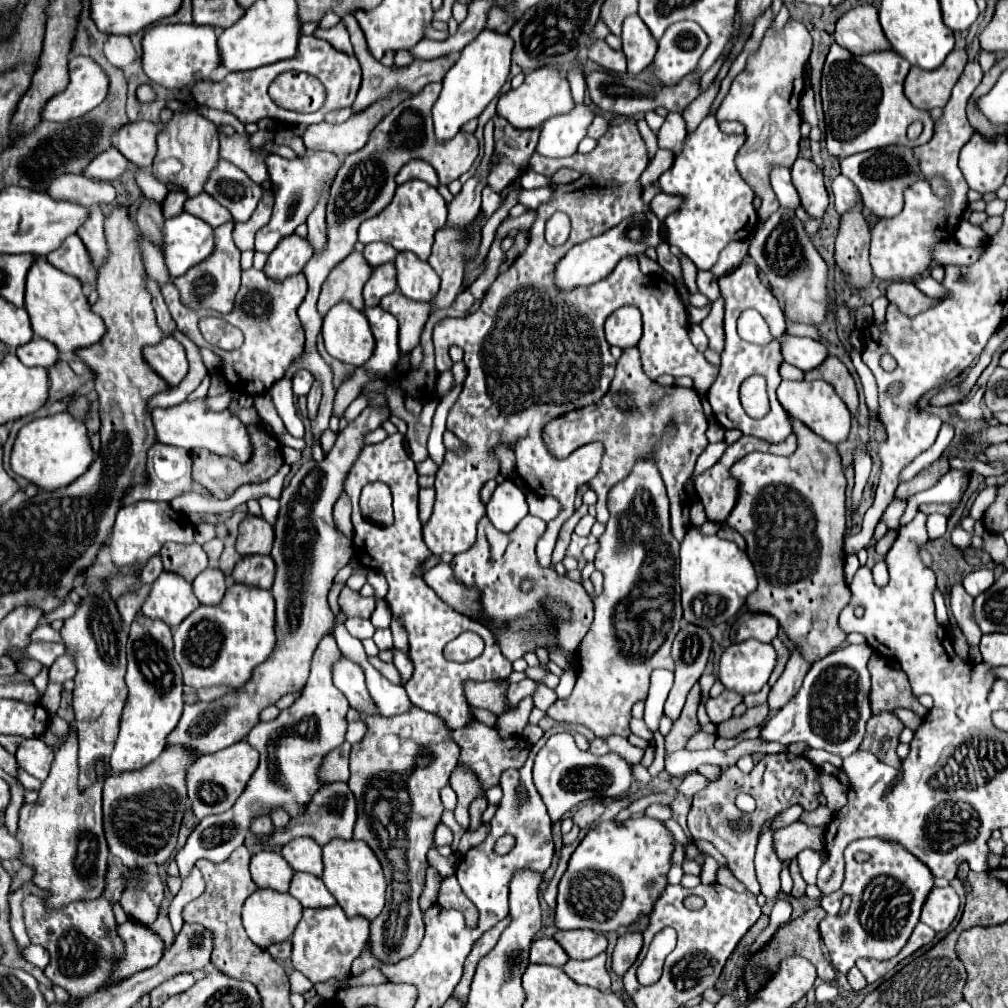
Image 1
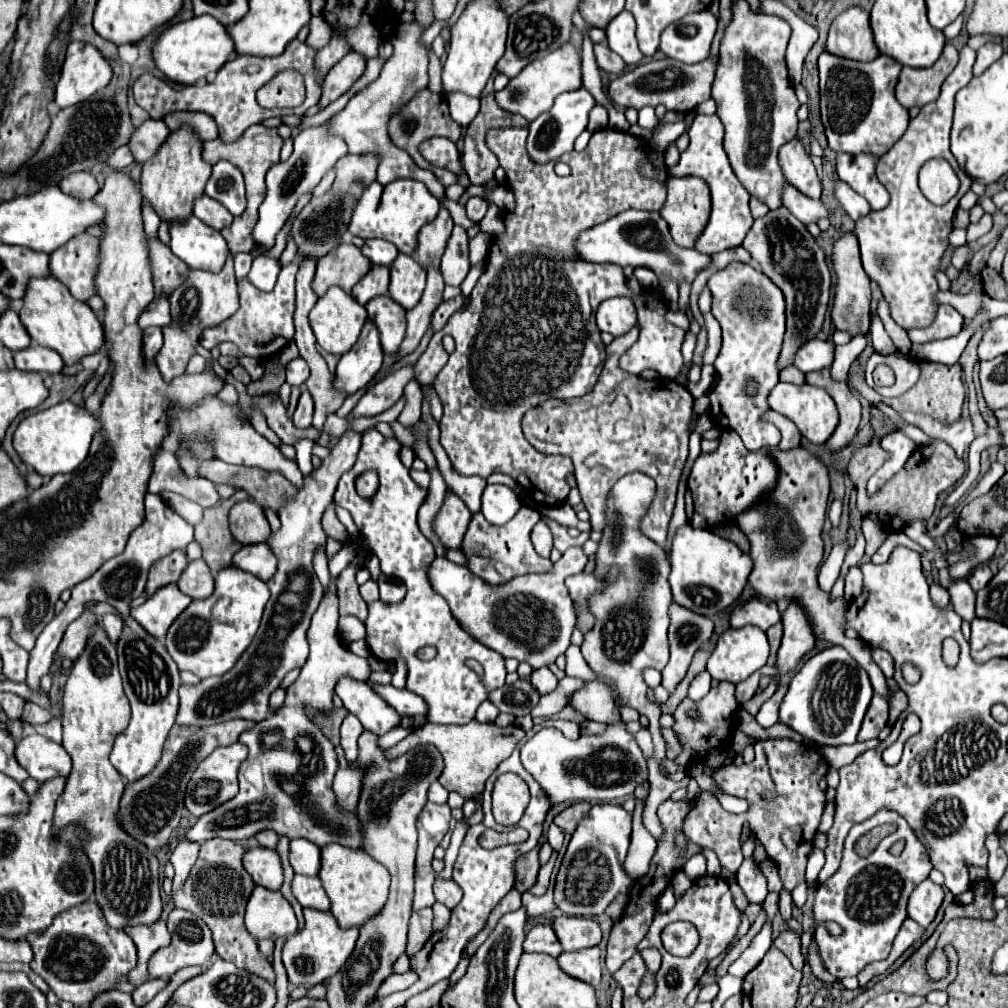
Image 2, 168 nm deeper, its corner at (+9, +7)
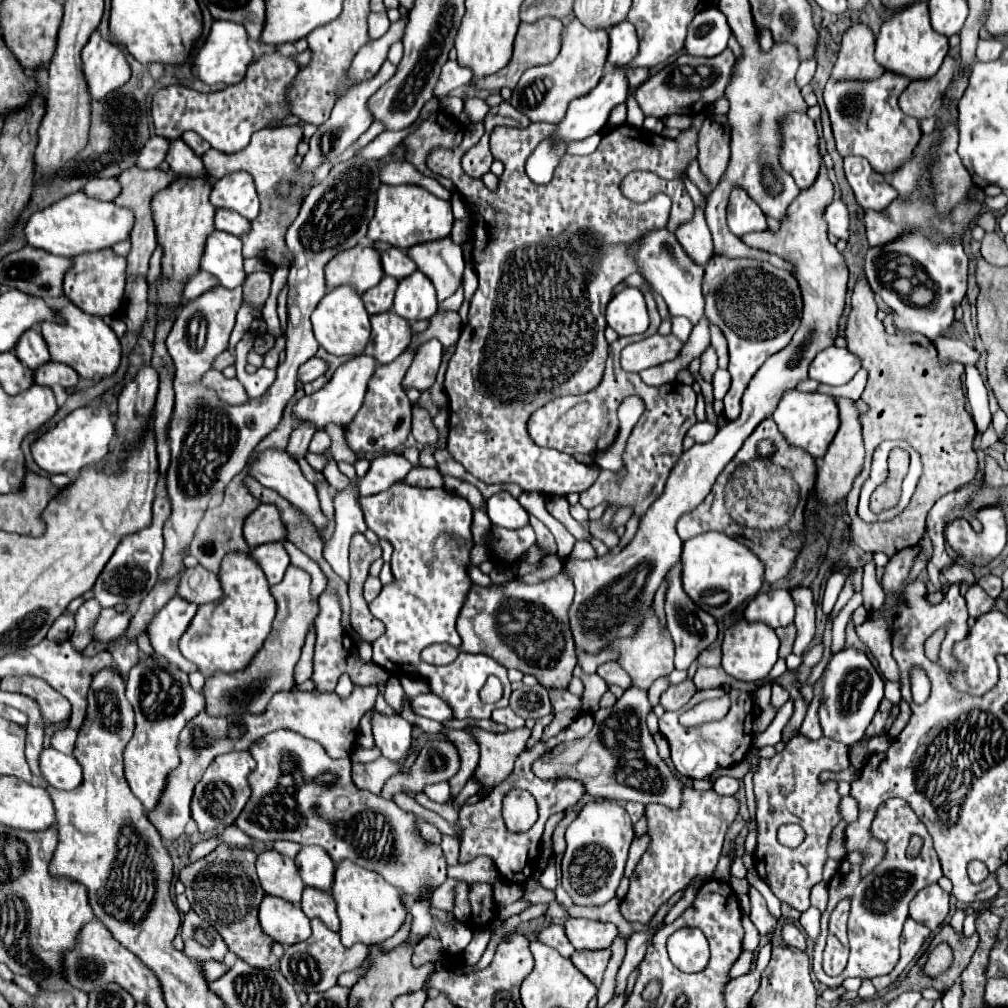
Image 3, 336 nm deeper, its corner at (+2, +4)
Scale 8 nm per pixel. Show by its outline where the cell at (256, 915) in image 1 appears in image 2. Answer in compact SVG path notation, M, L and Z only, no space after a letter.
M255 887L247 911L245 911L247 931L255 939L277 939L293 935L297 931L297 917L289 901L277 891L267 891L265 887Z

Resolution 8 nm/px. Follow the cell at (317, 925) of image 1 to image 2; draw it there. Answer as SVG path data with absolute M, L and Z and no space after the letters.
M303 909L303 915L305 915L305 927L299 933L291 935L283 947L283 965L287 969L287 977L293 987L311 989L329 979L331 975L335 975L343 967L343 963L355 949L359 929L343 931L341 927L337 927L335 917L329 911L323 913L323 911Z

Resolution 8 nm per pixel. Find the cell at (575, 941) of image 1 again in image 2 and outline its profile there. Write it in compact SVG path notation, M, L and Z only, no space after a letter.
M561 915L553 921L553 929L563 945L563 951L579 951L595 947L601 941L599 923L589 917Z

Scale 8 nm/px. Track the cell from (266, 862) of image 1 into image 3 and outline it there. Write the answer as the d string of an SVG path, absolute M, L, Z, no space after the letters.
M266 850L256 860L256 872L266 894L280 896L292 904L300 902L304 882L300 880L292 858L282 856L276 850Z

